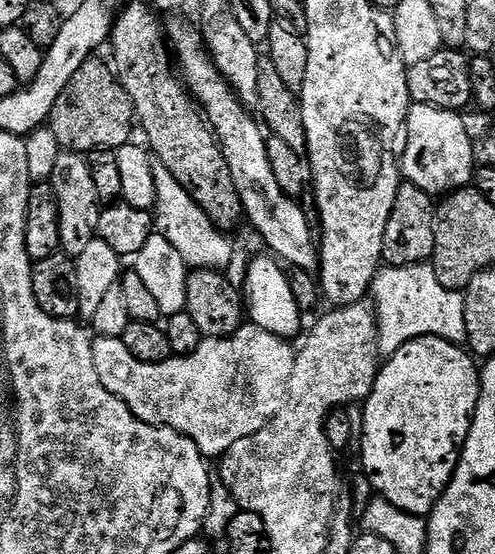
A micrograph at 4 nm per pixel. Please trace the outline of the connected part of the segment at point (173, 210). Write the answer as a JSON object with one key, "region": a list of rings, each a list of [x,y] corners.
{"region":[[[153,156],[151,160],[151,170],[155,177],[155,228],[159,235],[167,238],[167,242],[171,242],[175,250],[179,250],[183,262],[190,269],[228,269],[227,266],[233,254],[233,244],[228,240],[230,237],[213,224],[209,213],[194,202],[194,199],[187,194],[179,182],[175,181],[174,176],[157,157]]]}

